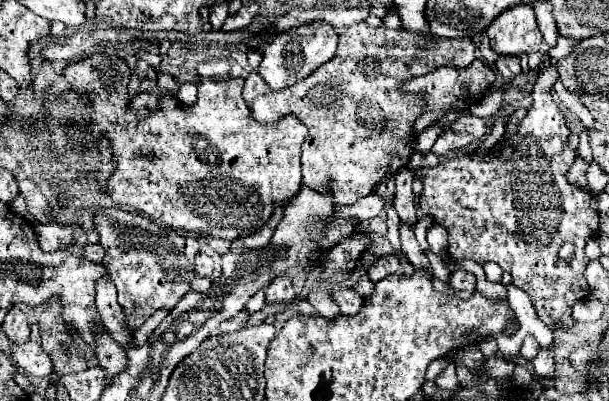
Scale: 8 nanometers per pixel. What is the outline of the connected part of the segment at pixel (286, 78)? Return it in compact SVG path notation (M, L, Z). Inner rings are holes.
M312 21L308 25L300 25L290 31L284 31L282 35L278 35L278 39L270 39L270 43L266 43L266 47L262 47L264 61L258 69L258 73L264 77L264 81L274 91L290 87L296 81L308 77L322 63L332 59L336 55L336 41L338 41L336 29L322 21Z

